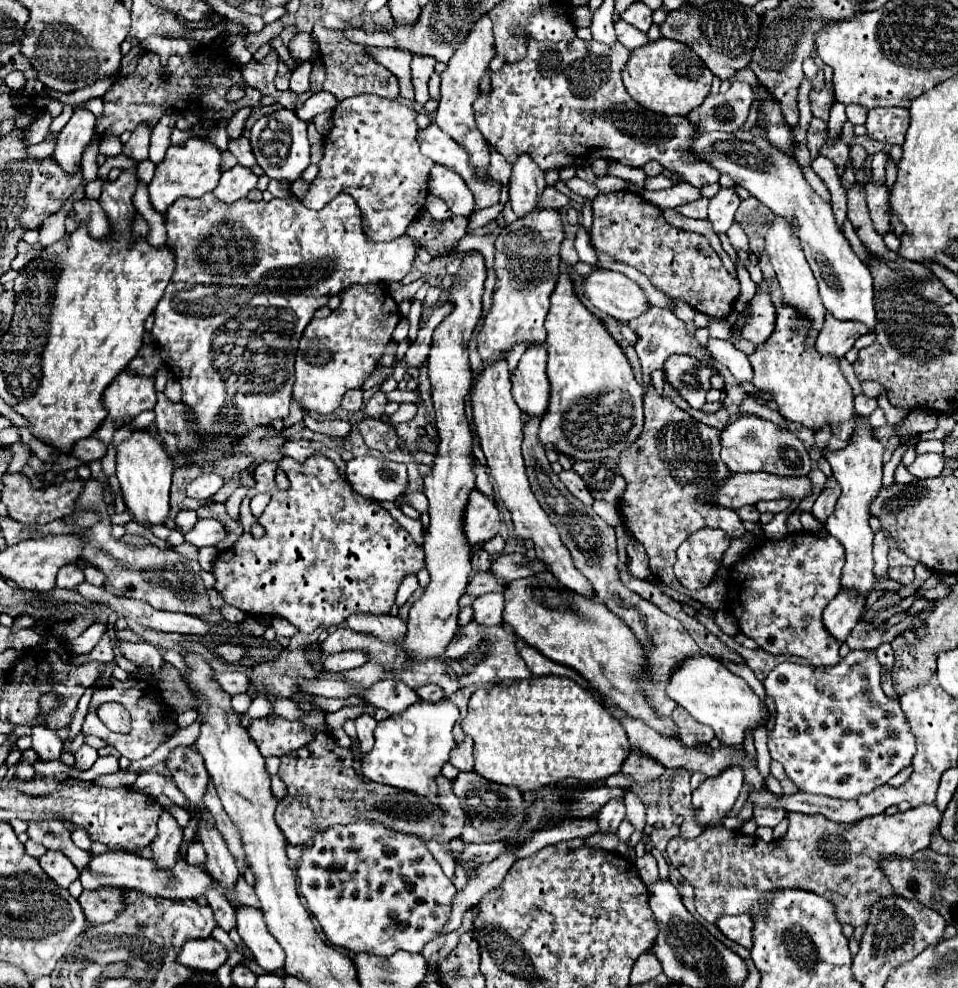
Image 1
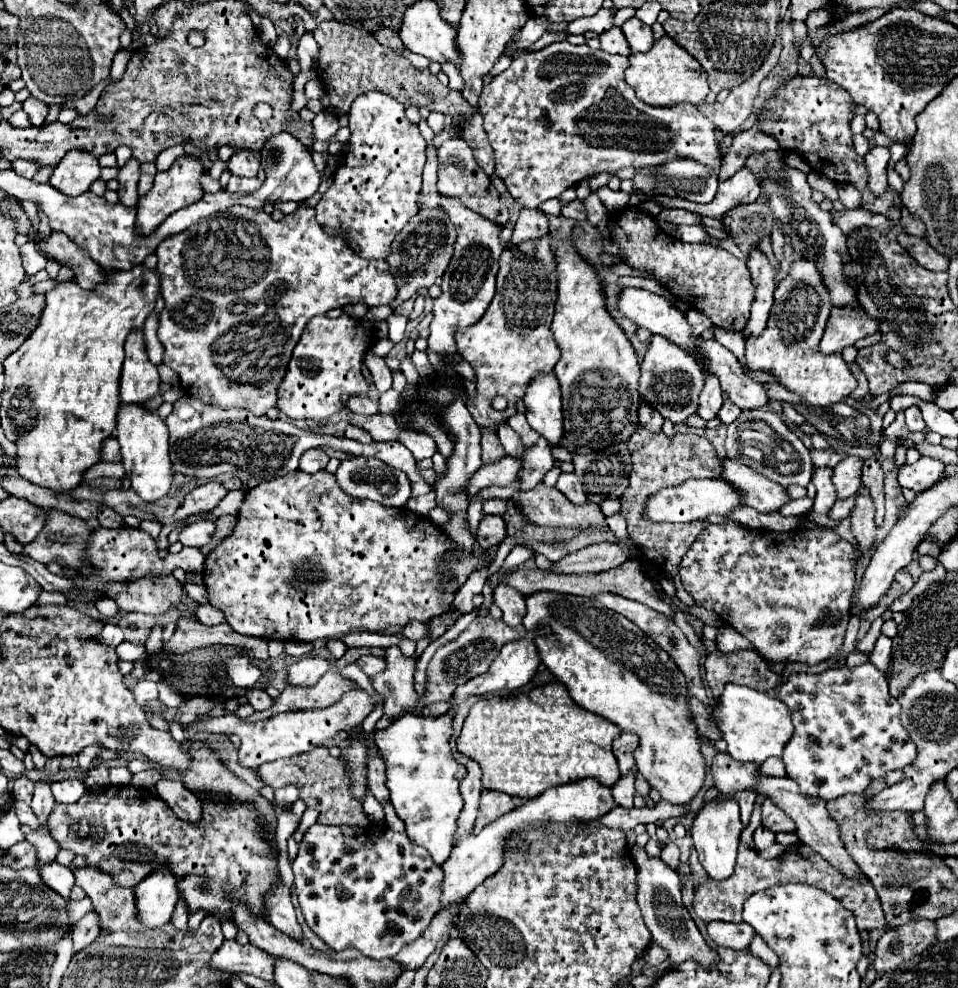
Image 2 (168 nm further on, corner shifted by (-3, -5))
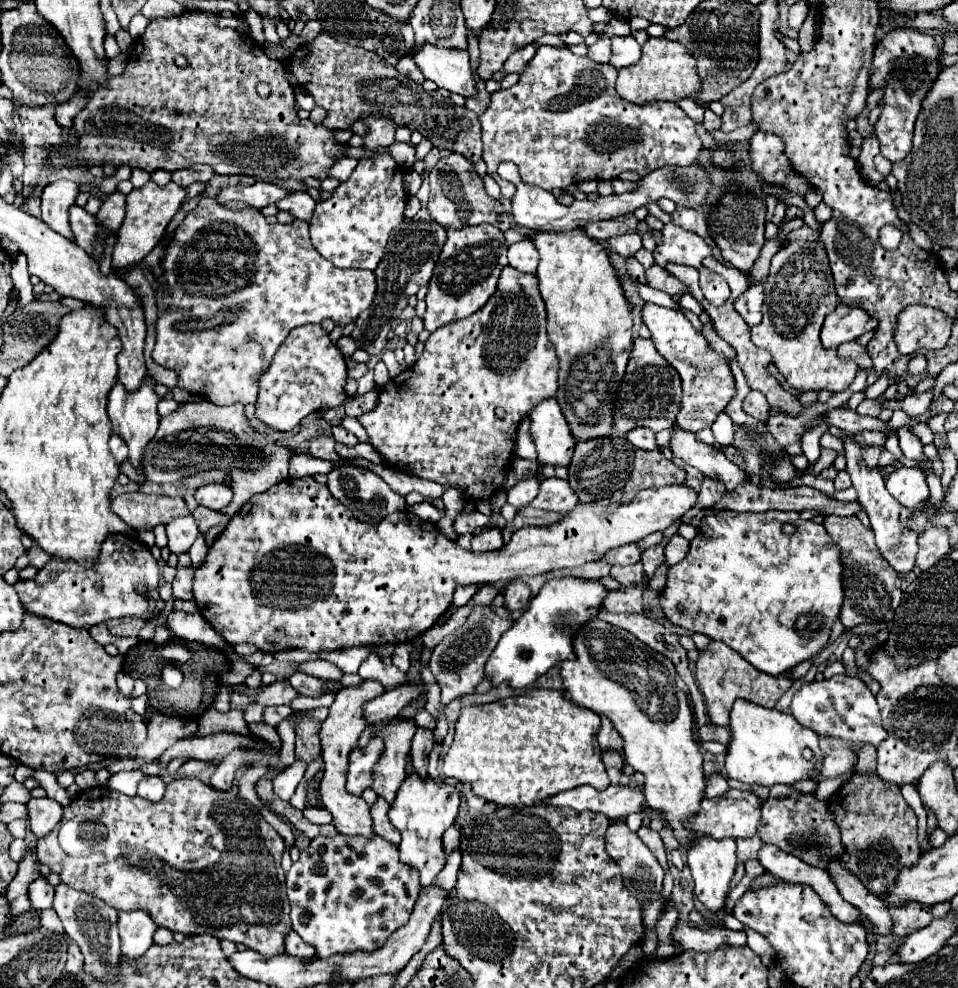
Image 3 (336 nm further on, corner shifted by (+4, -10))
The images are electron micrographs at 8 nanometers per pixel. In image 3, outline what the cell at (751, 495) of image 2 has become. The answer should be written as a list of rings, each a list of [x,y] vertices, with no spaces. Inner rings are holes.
[[[676,426],[670,448],[686,464],[698,468],[706,478],[710,478],[714,482],[722,482],[726,486],[726,492],[732,492],[734,488],[748,482],[746,472],[736,462],[728,460],[714,446],[708,446],[708,444],[696,440],[692,432],[682,430],[680,426]]]

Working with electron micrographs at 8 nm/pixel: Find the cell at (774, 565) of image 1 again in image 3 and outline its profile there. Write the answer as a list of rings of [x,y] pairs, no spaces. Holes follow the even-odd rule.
[[[722,512],[702,518],[698,536],[690,542],[686,558],[668,568],[660,604],[672,624],[720,640],[740,652],[740,656],[760,672],[778,676],[788,668],[814,658],[828,644],[832,624],[838,620],[844,602],[842,572],[840,548],[828,538],[822,524],[802,520],[796,512]],[[786,522],[796,528],[794,534],[782,532]],[[678,604],[682,604],[682,612],[678,610]]]

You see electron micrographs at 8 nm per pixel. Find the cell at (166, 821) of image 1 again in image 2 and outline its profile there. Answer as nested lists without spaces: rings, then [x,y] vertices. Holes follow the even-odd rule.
[[[155,869],[135,887],[135,917],[147,929],[157,929],[169,923],[177,905],[177,879],[169,869]]]

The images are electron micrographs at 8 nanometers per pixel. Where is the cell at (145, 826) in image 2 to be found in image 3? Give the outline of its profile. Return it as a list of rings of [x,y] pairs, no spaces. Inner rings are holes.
[[[178,778],[166,788],[166,796],[160,802],[150,802],[140,796],[126,796],[120,792],[114,792],[106,786],[96,786],[80,792],[66,808],[64,808],[64,818],[60,820],[58,828],[46,834],[44,838],[38,840],[38,860],[46,866],[50,866],[52,872],[62,876],[62,882],[72,886],[74,890],[88,892],[100,900],[104,900],[108,906],[116,910],[136,910],[136,908],[148,908],[152,912],[152,918],[156,920],[158,926],[170,928],[172,932],[182,932],[182,934],[212,934],[218,940],[232,940],[232,942],[242,942],[248,948],[262,952],[262,956],[274,956],[274,954],[284,954],[284,932],[292,928],[290,924],[290,902],[286,896],[286,878],[284,870],[280,866],[280,858],[284,852],[284,838],[262,818],[260,810],[252,806],[250,802],[242,800],[238,794],[232,790],[220,792],[216,788],[206,786],[198,778]]]

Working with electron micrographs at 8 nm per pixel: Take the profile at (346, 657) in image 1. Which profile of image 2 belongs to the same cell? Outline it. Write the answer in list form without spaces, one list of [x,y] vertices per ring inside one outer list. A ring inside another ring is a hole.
[[[363,655],[363,657],[359,659],[359,667],[361,667],[369,677],[373,677],[373,675],[377,675],[379,671],[383,671],[383,667],[387,667],[387,663],[385,663],[383,657]]]

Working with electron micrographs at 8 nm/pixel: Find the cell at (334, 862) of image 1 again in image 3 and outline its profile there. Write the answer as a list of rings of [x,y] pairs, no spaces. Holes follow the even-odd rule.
[[[336,834],[334,838],[328,838],[328,836],[316,836],[310,846],[306,850],[300,852],[300,858],[292,864],[292,868],[288,870],[288,876],[286,876],[286,884],[288,884],[288,900],[292,904],[292,912],[290,912],[290,918],[292,918],[292,928],[294,932],[310,946],[316,948],[316,956],[318,958],[330,958],[334,954],[354,954],[354,952],[374,952],[376,948],[384,946],[384,942],[388,940],[388,936],[392,936],[392,932],[396,932],[400,926],[404,926],[412,914],[412,908],[414,908],[414,902],[416,902],[416,896],[420,894],[420,872],[410,866],[410,864],[404,864],[400,862],[398,858],[400,850],[396,844],[390,844],[388,840],[372,834],[370,838],[364,838],[364,836],[346,836],[346,834]]]

